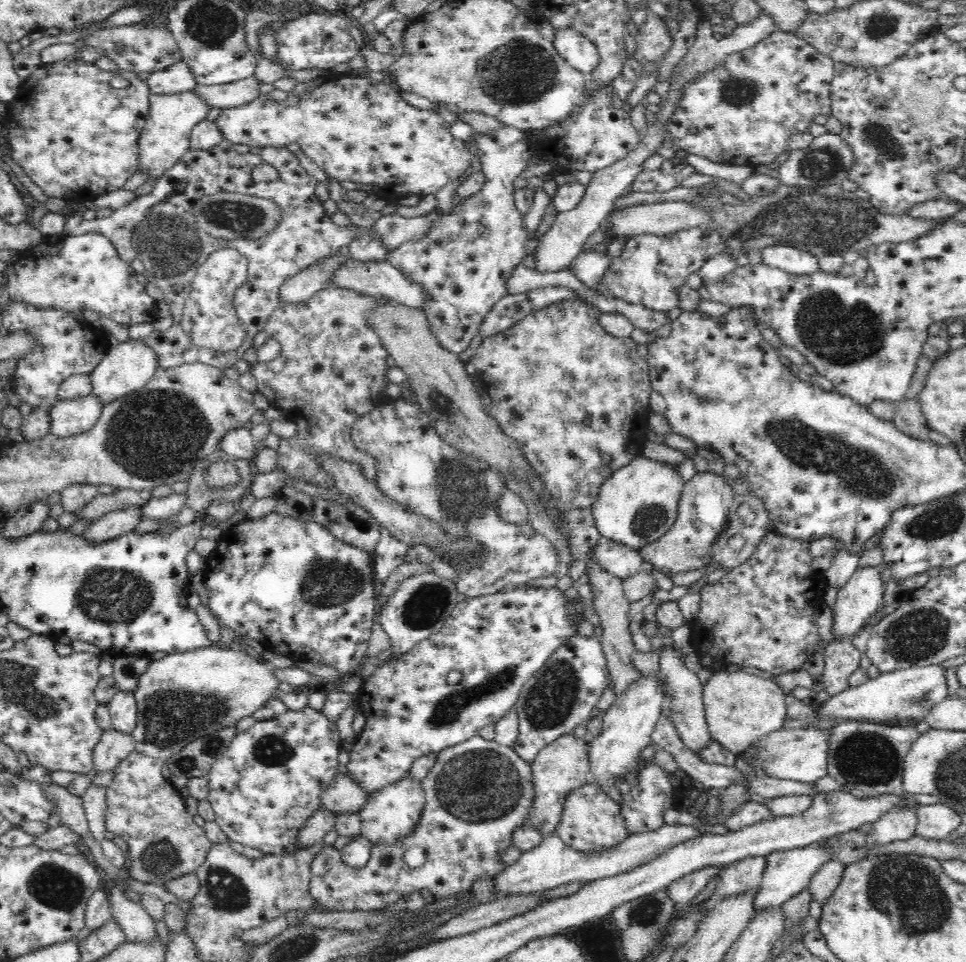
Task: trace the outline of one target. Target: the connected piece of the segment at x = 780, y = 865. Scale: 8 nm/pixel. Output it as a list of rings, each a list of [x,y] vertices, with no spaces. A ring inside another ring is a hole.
[[[834,837],[816,840],[812,844],[802,845],[790,850],[781,850],[773,852],[767,856],[767,867],[763,878],[759,884],[758,890],[752,894],[750,900],[750,920],[756,915],[764,915],[766,911],[773,914],[774,911],[781,908],[787,900],[793,899],[809,888],[814,875],[825,866],[826,863],[834,861],[837,858],[838,845],[834,843]]]

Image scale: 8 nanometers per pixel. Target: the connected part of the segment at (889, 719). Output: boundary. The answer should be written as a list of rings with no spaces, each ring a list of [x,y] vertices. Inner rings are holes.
[[[926,664],[926,666],[910,666],[894,670],[888,673],[880,673],[876,678],[869,678],[864,684],[850,687],[848,690],[838,693],[815,710],[819,713],[819,719],[839,719],[852,721],[868,721],[886,727],[906,727],[924,721],[933,710],[949,698],[949,684],[947,670],[938,664]]]

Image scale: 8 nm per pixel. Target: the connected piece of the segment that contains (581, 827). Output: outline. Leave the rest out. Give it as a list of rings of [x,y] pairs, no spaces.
[[[587,784],[577,788],[566,801],[556,833],[567,847],[586,855],[608,851],[632,835],[626,817],[622,814],[621,805],[610,799],[606,793],[596,791]]]

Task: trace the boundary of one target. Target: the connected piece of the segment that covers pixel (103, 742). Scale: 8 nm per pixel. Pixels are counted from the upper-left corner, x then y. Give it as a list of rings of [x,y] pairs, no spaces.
[[[114,729],[103,731],[92,752],[92,770],[96,774],[114,770],[123,757],[134,751],[130,735]]]

